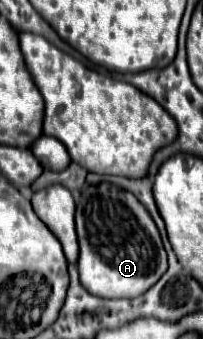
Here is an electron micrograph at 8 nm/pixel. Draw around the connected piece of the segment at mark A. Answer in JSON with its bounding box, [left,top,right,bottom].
[76,181,166,297]

